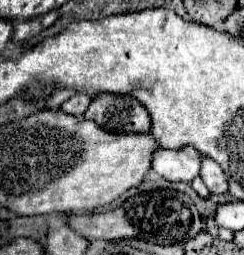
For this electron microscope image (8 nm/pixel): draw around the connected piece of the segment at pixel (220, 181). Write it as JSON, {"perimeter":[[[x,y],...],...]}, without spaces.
{"perimeter":[[[204,157],[200,177],[202,177],[202,181],[206,183],[206,187],[210,189],[210,193],[212,193],[212,195],[224,195],[224,193],[228,191],[228,181],[226,181],[226,175],[224,175],[222,167],[220,167],[214,159]]]}

